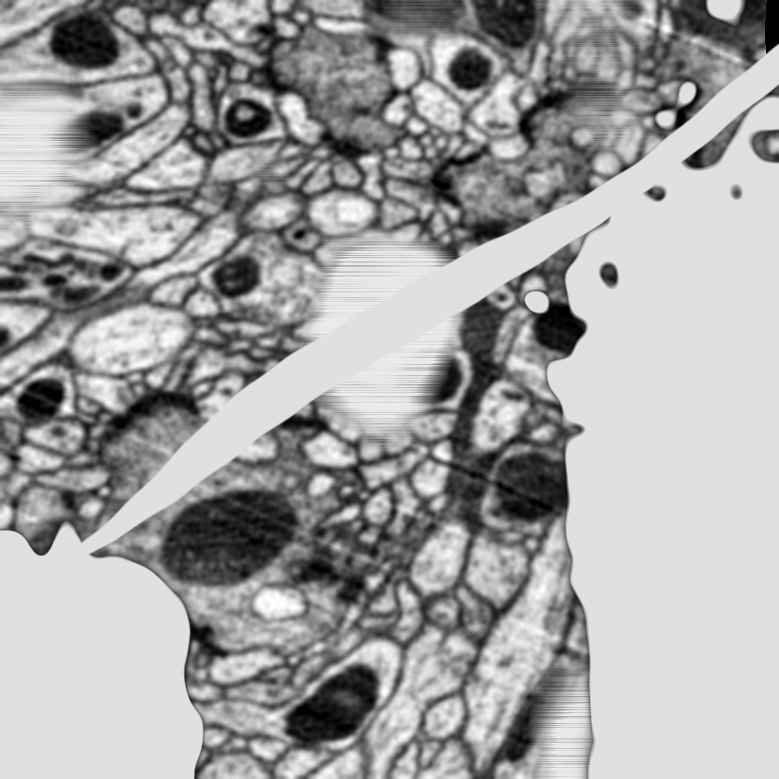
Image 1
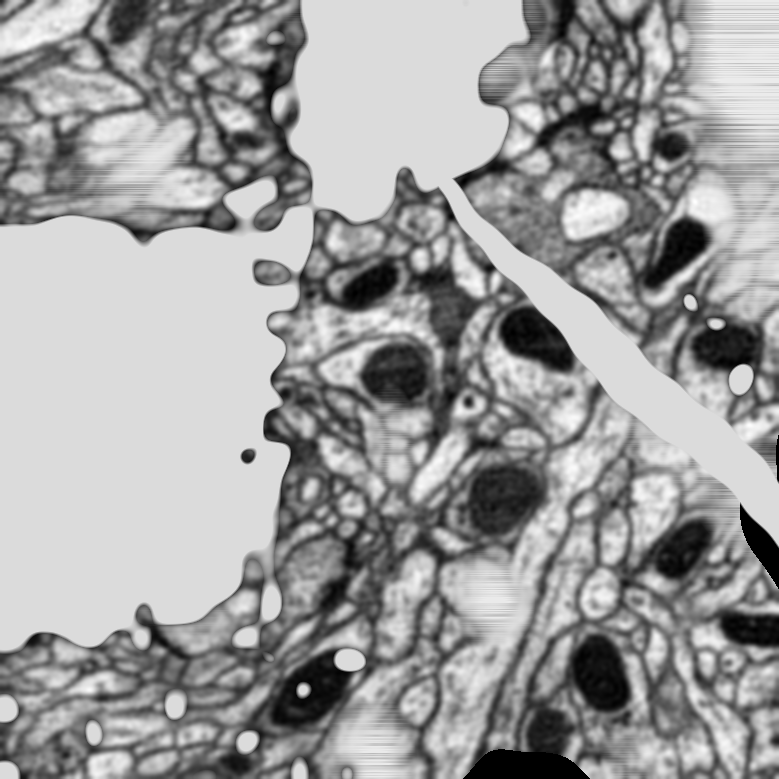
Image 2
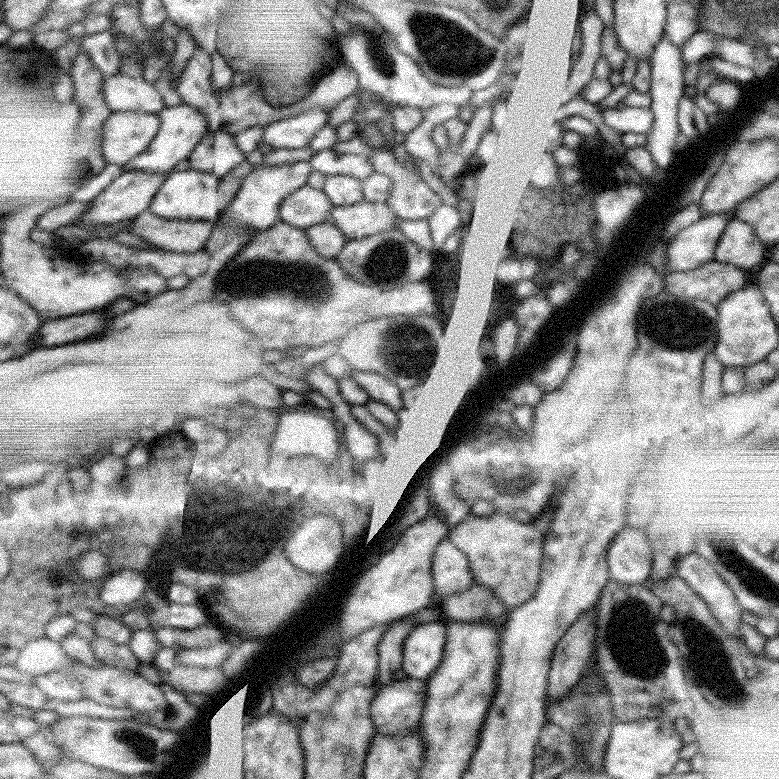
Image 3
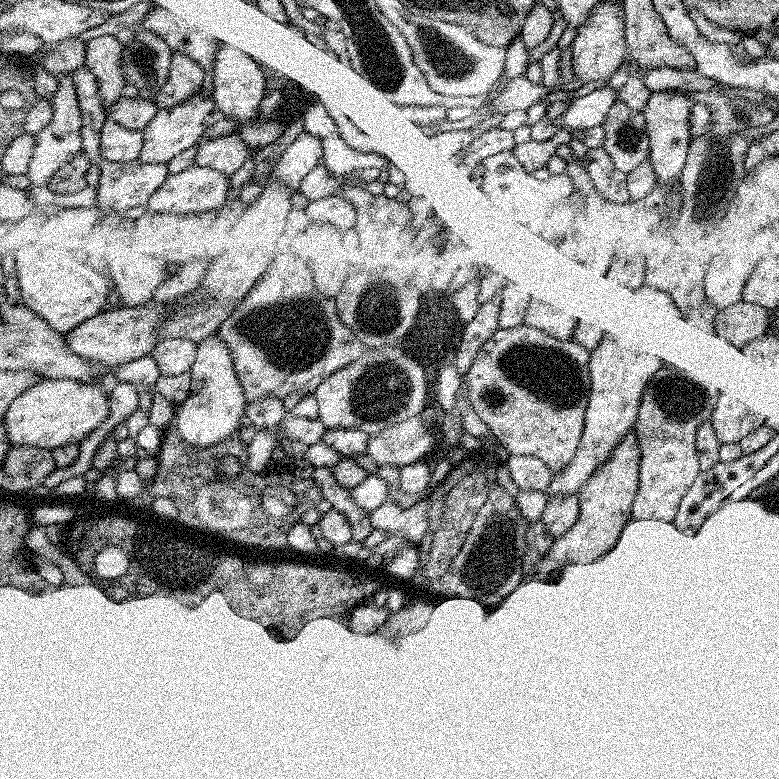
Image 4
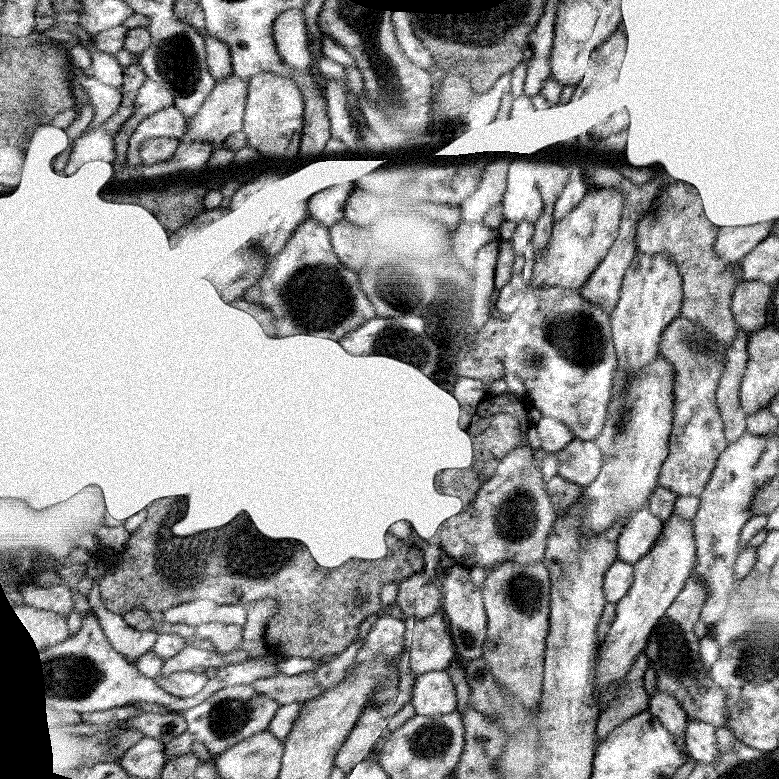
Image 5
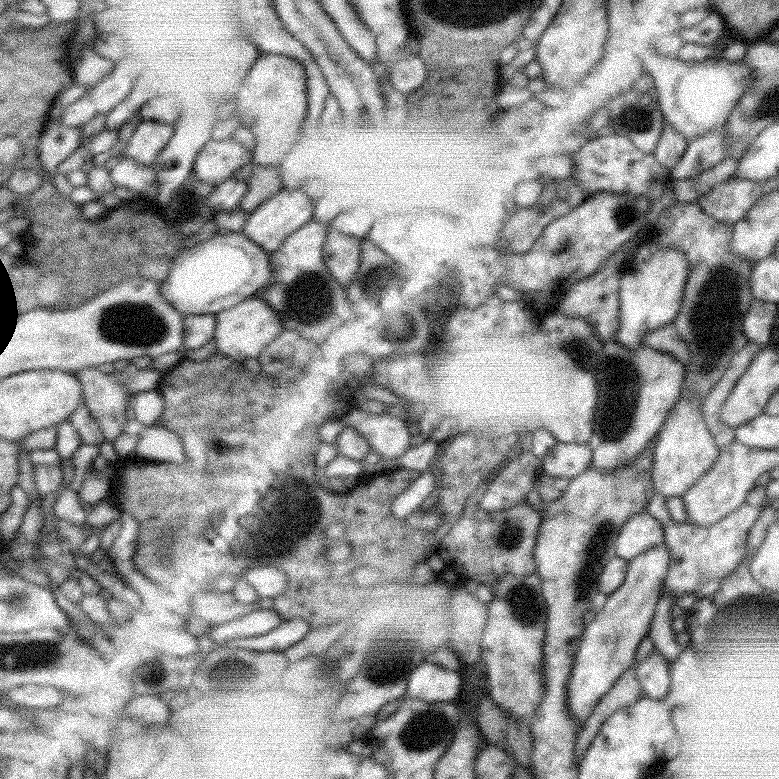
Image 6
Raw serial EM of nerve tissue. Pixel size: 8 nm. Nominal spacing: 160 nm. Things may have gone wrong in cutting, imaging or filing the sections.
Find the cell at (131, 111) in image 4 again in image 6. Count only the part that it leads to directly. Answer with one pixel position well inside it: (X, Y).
(168, 108)

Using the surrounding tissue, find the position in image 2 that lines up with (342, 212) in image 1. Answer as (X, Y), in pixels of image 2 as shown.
(345, 241)

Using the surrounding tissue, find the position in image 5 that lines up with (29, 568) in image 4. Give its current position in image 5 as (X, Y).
(44, 594)

